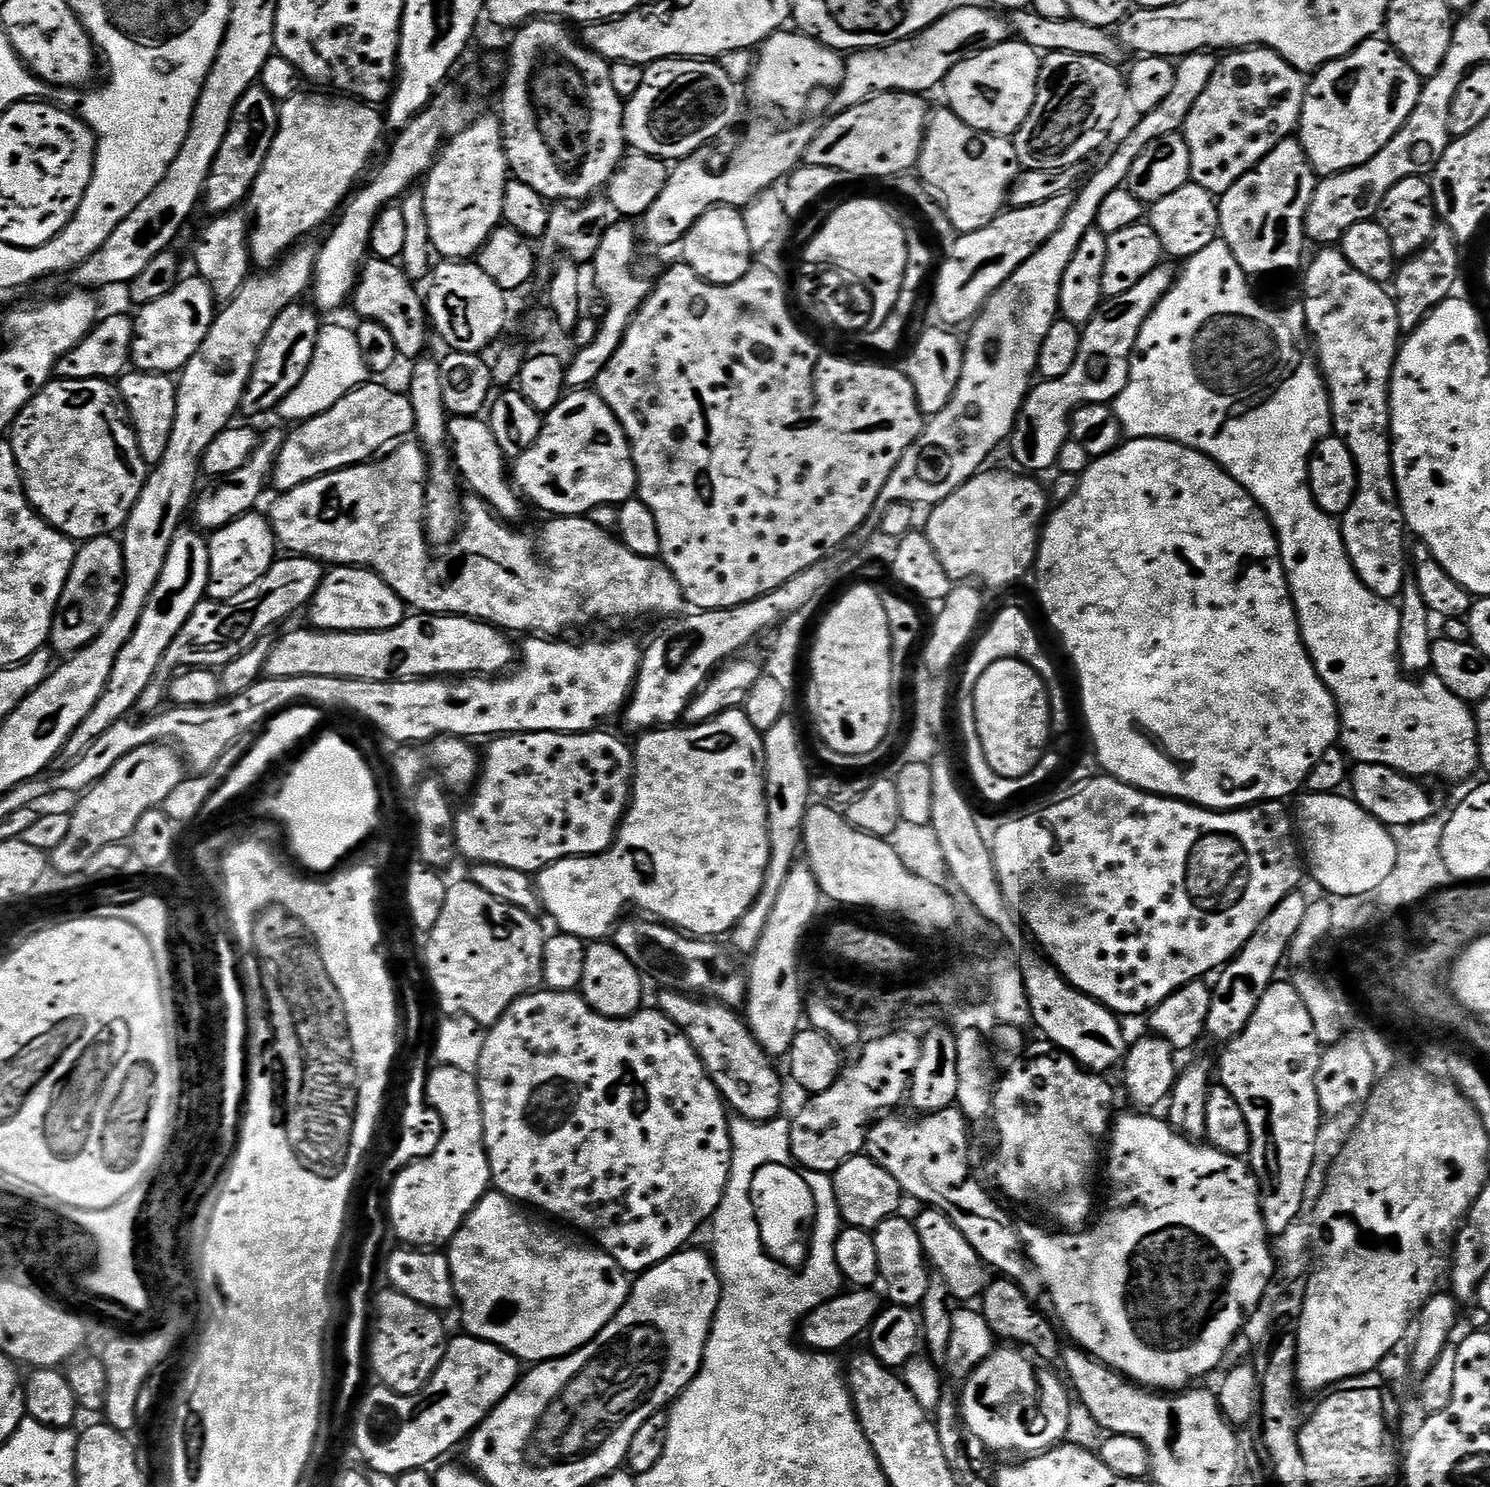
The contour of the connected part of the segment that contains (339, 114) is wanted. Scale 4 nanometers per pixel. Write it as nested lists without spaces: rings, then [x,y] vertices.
[[[301,90],[295,96],[291,96],[291,98],[280,104],[280,129],[274,138],[274,146],[270,146],[270,150],[266,154],[266,162],[262,162],[262,170],[258,174],[258,178],[252,187],[252,192],[248,195],[246,201],[246,209],[248,208],[248,212],[246,211],[246,219],[248,222],[248,251],[250,253],[251,263],[255,267],[257,264],[257,269],[271,269],[289,249],[301,243],[305,238],[311,237],[308,235],[315,228],[322,227],[328,219],[331,221],[341,211],[342,205],[353,195],[354,189],[357,187],[356,179],[367,170],[368,163],[371,162],[372,155],[375,154],[376,147],[380,144],[380,135],[386,132],[386,120],[379,107],[365,104],[359,100],[354,100],[339,94],[320,95],[324,96],[315,96],[312,92]]]

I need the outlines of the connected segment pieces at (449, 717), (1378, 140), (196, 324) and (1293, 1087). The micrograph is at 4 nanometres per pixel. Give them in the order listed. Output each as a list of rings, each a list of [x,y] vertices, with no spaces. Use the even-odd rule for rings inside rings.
[[[616,636],[613,640],[588,640],[585,644],[567,644],[567,639],[564,638],[528,638],[525,640],[528,641],[525,642],[524,649],[522,649],[521,652],[519,649],[518,652],[518,667],[511,674],[504,674],[499,678],[485,678],[483,676],[475,675],[465,676],[463,678],[413,678],[411,680],[391,680],[390,682],[370,682],[369,680],[322,678],[321,676],[299,676],[298,678],[270,678],[269,676],[264,676],[254,682],[248,690],[243,690],[243,692],[237,696],[229,696],[223,702],[211,705],[207,708],[182,708],[179,706],[172,706],[167,710],[161,711],[159,714],[152,714],[147,718],[140,718],[140,721],[138,721],[137,724],[132,721],[132,718],[125,718],[119,720],[114,726],[110,726],[110,730],[106,730],[106,734],[94,738],[94,742],[90,742],[90,746],[87,750],[85,750],[77,760],[71,761],[71,763],[67,765],[68,769],[66,769],[65,772],[57,774],[56,788],[60,792],[76,792],[75,794],[83,794],[106,774],[110,774],[110,770],[114,770],[114,766],[122,758],[126,758],[126,754],[130,754],[134,750],[138,750],[147,744],[167,744],[169,746],[175,746],[182,753],[187,767],[191,769],[193,773],[203,774],[211,772],[212,769],[216,767],[217,762],[220,761],[225,754],[233,751],[233,749],[237,747],[235,744],[238,743],[239,740],[251,730],[251,728],[257,727],[256,729],[259,729],[261,725],[271,720],[273,716],[286,711],[287,708],[294,708],[297,706],[311,706],[321,710],[329,710],[328,708],[333,708],[336,712],[353,712],[354,715],[361,716],[366,723],[373,724],[373,726],[376,727],[386,739],[393,740],[393,742],[396,743],[396,746],[420,746],[423,745],[423,740],[432,742],[441,736],[459,736],[461,738],[488,736],[487,738],[495,738],[498,736],[507,736],[513,732],[591,732],[599,729],[601,725],[603,725],[600,724],[603,720],[608,720],[611,716],[619,717],[621,713],[623,713],[624,706],[628,703],[628,698],[632,694],[632,686],[636,683],[636,676],[640,672],[642,644],[640,646],[639,642],[636,641],[634,637]]]
[[[1384,38],[1362,42],[1350,55],[1330,62],[1315,73],[1304,89],[1298,139],[1317,177],[1333,176],[1370,162],[1370,158],[1374,158],[1374,154],[1378,154],[1378,150],[1382,150],[1382,146],[1386,146],[1386,142],[1390,142],[1390,138],[1394,138],[1394,134],[1398,134],[1398,130],[1410,118],[1420,97],[1421,87],[1421,76]]]
[[[198,274],[185,275],[180,283],[170,290],[170,294],[165,294],[163,298],[158,298],[158,302],[150,302],[139,309],[140,313],[134,316],[134,338],[132,339],[132,359],[131,367],[138,372],[157,372],[163,376],[176,374],[183,370],[194,358],[194,354],[202,346],[210,326],[216,320],[218,311],[218,301],[210,290],[210,286]]]
[[[1273,982],[1262,994],[1254,1018],[1232,1040],[1227,1041],[1224,1053],[1218,1064],[1218,1080],[1238,1102],[1242,1114],[1246,1117],[1246,1126],[1250,1126],[1250,1150],[1247,1159],[1250,1161],[1252,1174],[1260,1186],[1260,1213],[1266,1230],[1277,1237],[1295,1219],[1302,1208],[1302,1193],[1305,1192],[1306,1178],[1313,1165],[1314,1145],[1322,1123],[1318,1091],[1315,1090],[1315,1078],[1318,1075],[1322,1045],[1314,1034],[1314,1022],[1310,1022],[1310,1010],[1298,994],[1296,985],[1291,982]]]

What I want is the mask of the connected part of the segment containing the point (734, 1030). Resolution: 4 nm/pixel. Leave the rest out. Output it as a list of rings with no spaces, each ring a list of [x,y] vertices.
[[[675,990],[661,991],[658,1010],[670,1018],[686,1034],[686,1038],[694,1046],[700,1061],[704,1063],[704,1069],[714,1082],[714,1086],[720,1091],[724,1103],[737,1117],[745,1120],[775,1120],[781,1115],[780,1103],[784,1100],[784,1088],[780,1085],[780,1076],[776,1073],[773,1057],[764,1051],[764,1047],[752,1036],[747,1023],[736,1017],[737,1013],[726,1004],[709,1002],[704,998],[697,998],[691,994],[685,994]]]

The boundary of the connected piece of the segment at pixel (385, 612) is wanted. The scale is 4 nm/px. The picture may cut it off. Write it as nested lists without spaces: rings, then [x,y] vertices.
[[[336,566],[325,578],[310,605],[313,629],[321,632],[385,632],[398,626],[406,615],[406,605],[378,574],[368,568]]]

